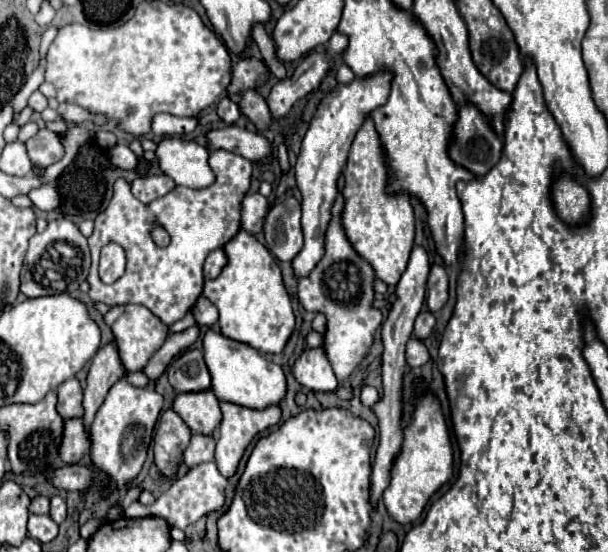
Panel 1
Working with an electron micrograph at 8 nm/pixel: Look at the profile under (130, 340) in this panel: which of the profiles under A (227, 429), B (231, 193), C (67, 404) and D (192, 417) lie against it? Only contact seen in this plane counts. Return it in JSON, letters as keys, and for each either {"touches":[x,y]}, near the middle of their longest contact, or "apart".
{"A":"apart","B":{"touches":[146,307]},"C":"apart","D":"apart"}

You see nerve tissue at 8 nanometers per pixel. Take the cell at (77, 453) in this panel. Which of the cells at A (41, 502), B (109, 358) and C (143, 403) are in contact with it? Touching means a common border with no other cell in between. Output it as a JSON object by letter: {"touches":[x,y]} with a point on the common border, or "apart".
{"A":"apart","B":{"touches":[84,423]},"C":{"touches":[90,439]}}

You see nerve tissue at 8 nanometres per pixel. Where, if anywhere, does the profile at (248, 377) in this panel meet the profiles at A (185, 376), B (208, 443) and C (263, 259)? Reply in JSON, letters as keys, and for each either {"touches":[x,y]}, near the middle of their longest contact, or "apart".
{"A":{"touches":[208,369]},"B":"apart","C":{"touches":[242,343]}}

